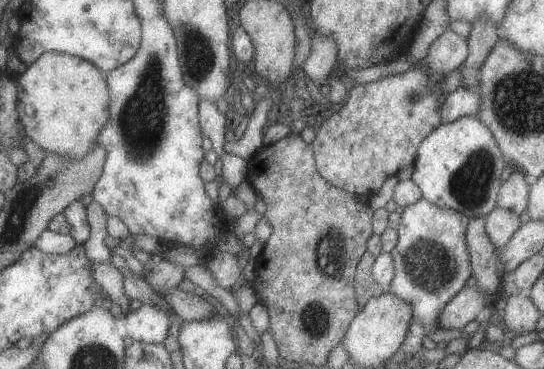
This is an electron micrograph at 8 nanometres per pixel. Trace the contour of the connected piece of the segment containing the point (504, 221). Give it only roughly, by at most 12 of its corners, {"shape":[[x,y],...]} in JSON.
{"shape":[[497,207],[486,216],[490,242],[500,249],[521,224],[512,211]]}

